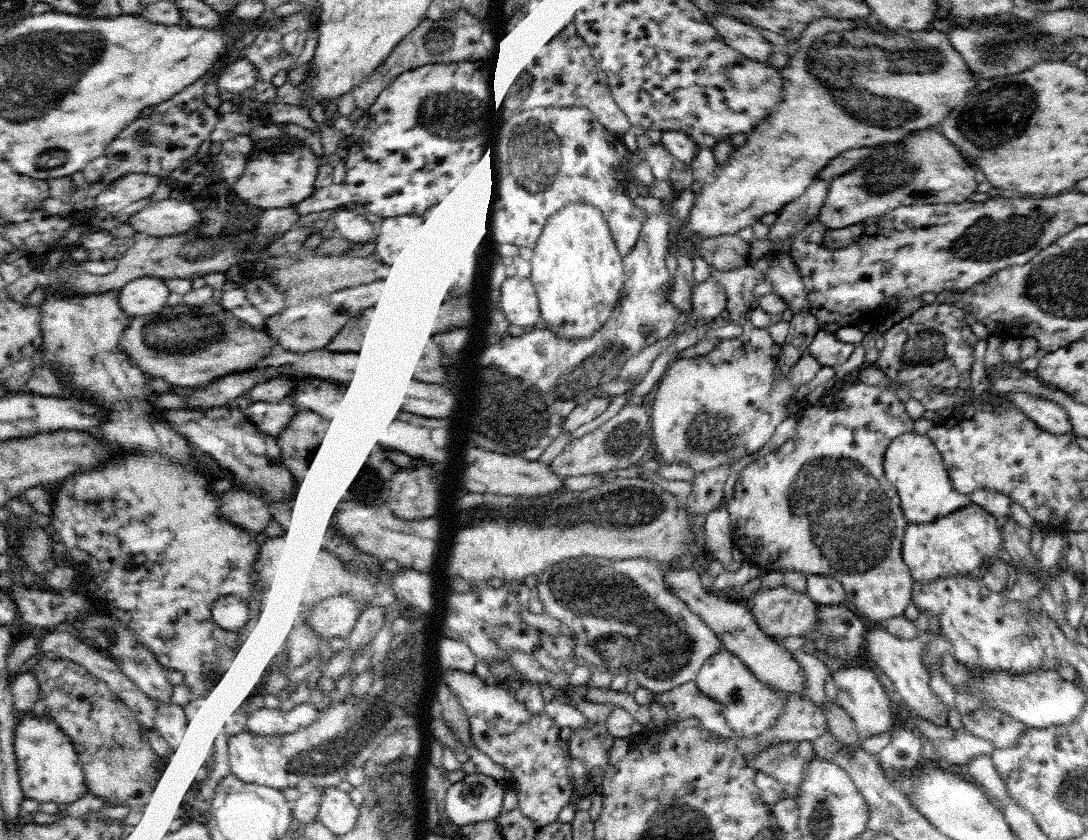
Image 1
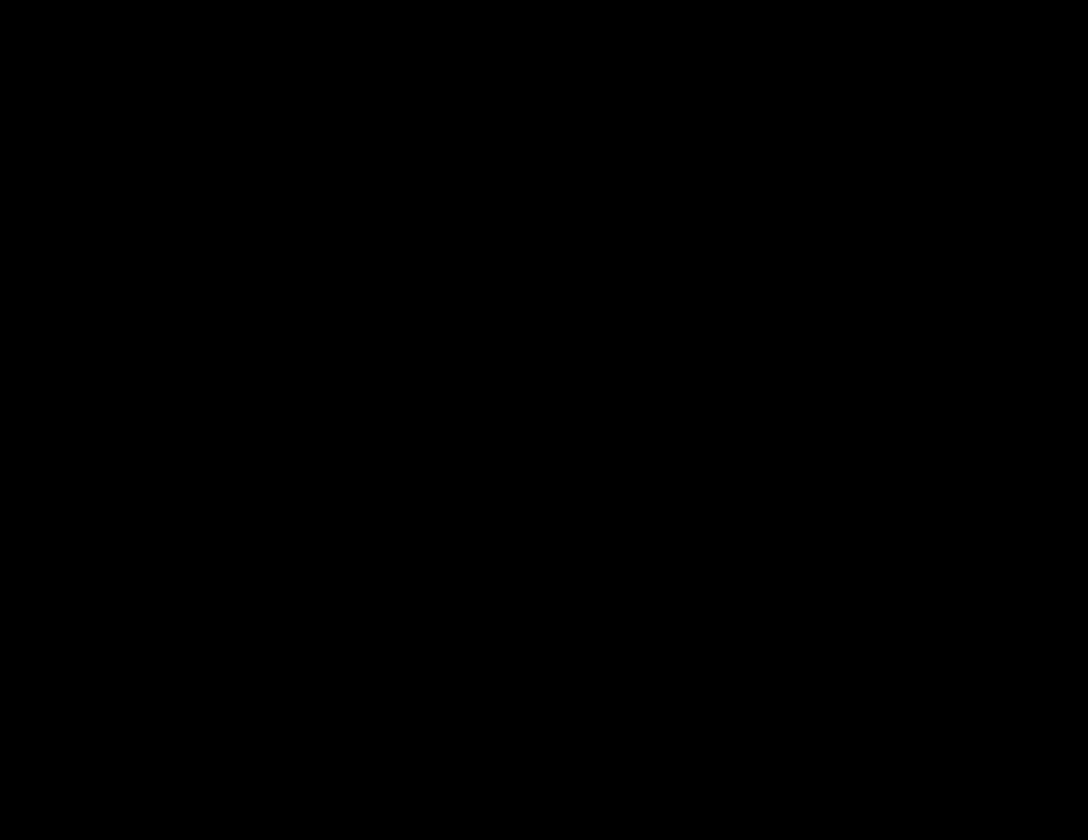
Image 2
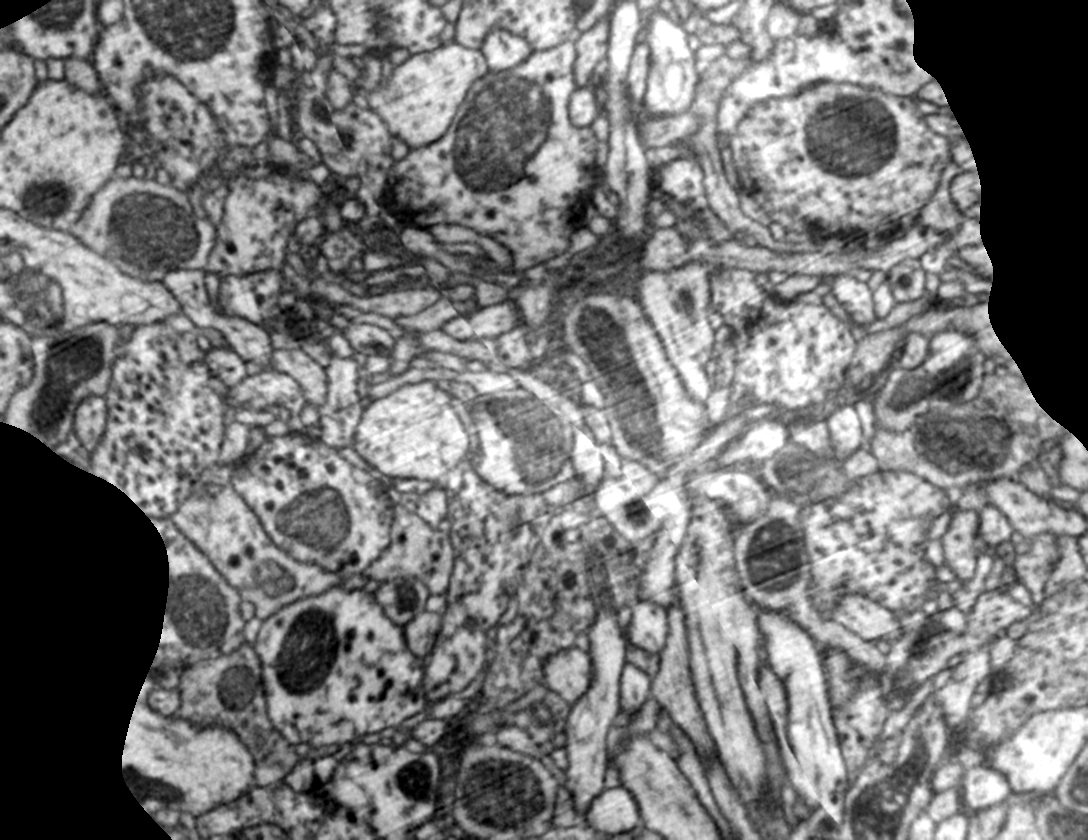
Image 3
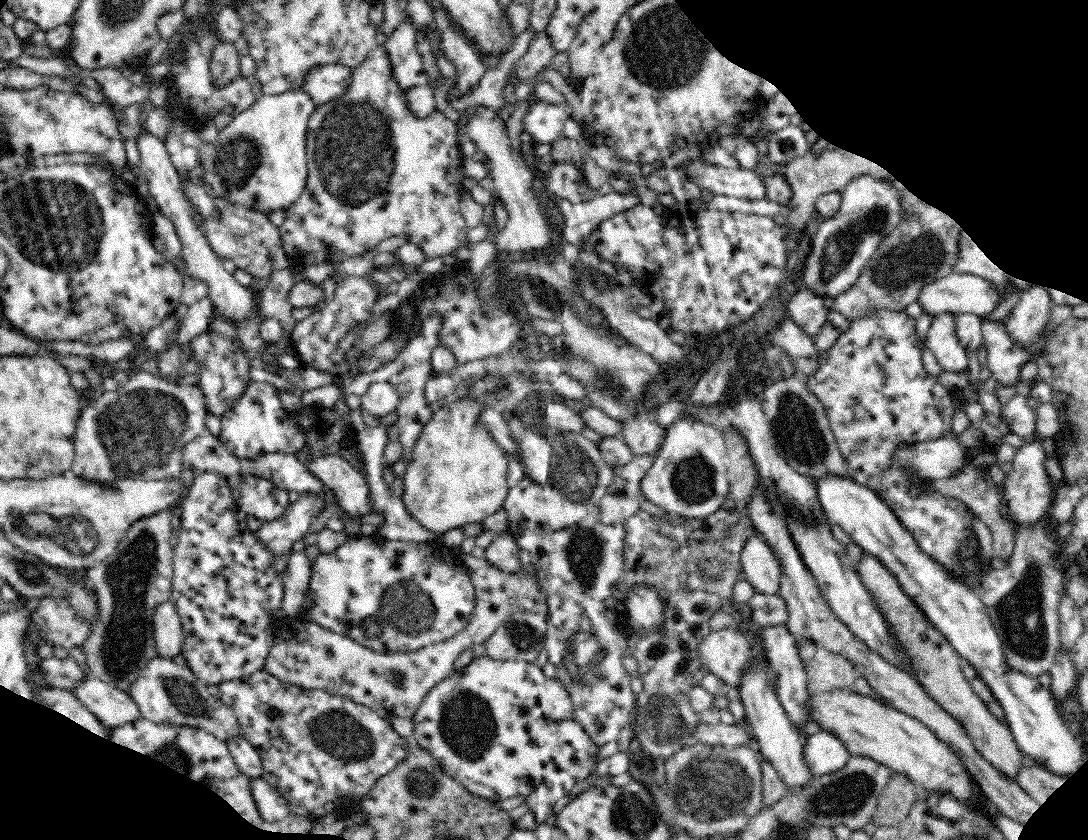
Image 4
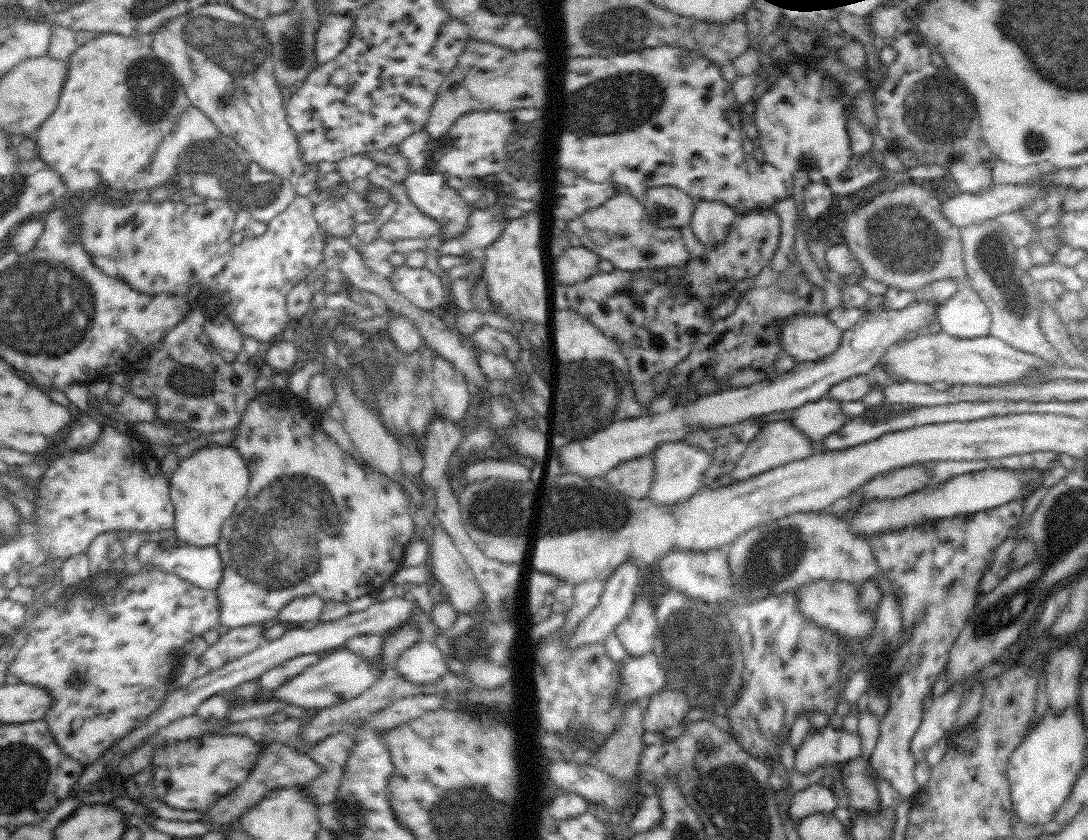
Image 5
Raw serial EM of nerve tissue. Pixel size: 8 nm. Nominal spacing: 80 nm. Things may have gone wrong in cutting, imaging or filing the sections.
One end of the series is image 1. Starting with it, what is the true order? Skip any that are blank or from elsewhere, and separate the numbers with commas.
1, 5, 3, 4

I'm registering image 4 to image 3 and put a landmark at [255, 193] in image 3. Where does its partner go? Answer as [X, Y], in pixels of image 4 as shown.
[205, 335]

